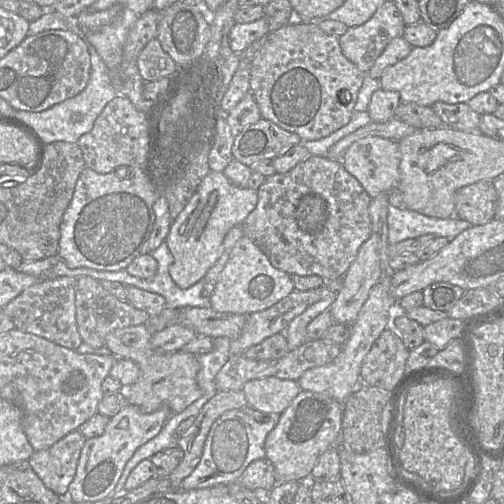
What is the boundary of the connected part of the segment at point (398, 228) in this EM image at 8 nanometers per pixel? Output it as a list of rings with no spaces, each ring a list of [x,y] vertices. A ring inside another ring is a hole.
[[[388,206],[388,243],[394,245],[409,238],[424,235],[453,239],[464,230],[473,226],[457,216],[435,218],[425,216],[408,208]]]

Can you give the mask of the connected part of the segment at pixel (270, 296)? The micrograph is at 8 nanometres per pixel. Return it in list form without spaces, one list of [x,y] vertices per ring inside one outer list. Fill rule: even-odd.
[[[243,236],[235,244],[219,274],[210,297],[210,307],[217,312],[248,316],[270,308],[294,290],[290,275],[273,267],[262,250]]]

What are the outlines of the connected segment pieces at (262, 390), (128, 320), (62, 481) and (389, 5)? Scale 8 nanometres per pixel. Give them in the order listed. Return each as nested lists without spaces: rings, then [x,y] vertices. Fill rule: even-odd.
[[[265,377],[246,382],[247,405],[270,415],[280,415],[302,389],[296,381]]]
[[[90,276],[77,278],[76,292],[76,321],[79,334],[84,343],[93,348],[105,346],[106,336],[113,330],[147,323],[151,315],[133,307],[127,301],[121,301],[105,290],[100,281]]]
[[[74,430],[45,450],[34,451],[28,462],[47,488],[63,496],[72,482],[86,438]]]
[[[386,1],[367,22],[348,27],[339,37],[339,44],[344,56],[367,75],[387,45],[403,36],[405,27],[399,9],[392,1]]]

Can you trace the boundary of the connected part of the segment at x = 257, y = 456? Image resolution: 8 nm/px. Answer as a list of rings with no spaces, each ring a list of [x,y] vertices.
[[[234,409],[222,414],[211,426],[199,464],[182,481],[180,490],[238,482],[251,462],[266,458],[265,440],[277,422],[278,416],[270,418],[265,423],[257,422],[242,409]]]

